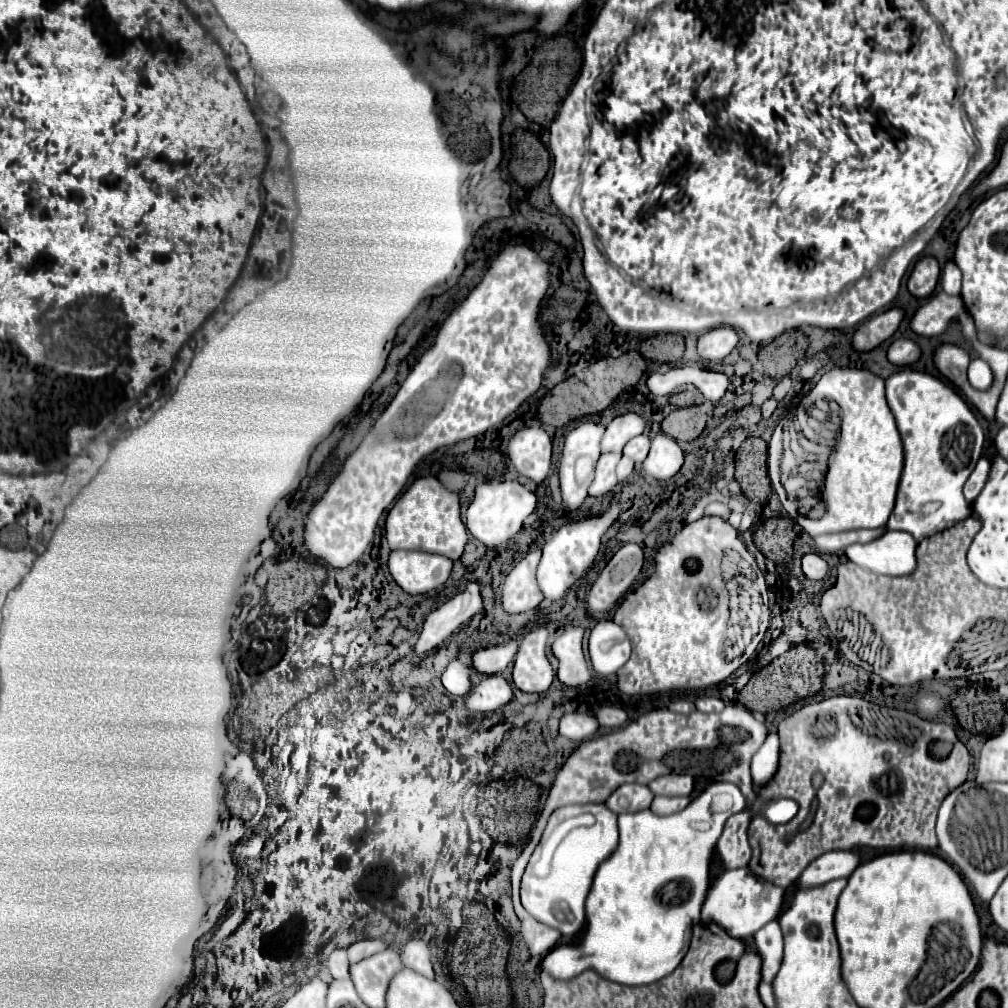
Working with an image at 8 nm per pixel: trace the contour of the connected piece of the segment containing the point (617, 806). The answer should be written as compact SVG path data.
M623 784L605 804L615 812L639 812L651 806L655 794L649 790L649 786L643 784Z

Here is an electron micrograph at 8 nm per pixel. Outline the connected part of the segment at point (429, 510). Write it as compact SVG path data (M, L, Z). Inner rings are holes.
M433 476L417 478L389 510L385 534L391 550L421 550L459 560L467 542L467 528L459 512L459 494L447 490Z

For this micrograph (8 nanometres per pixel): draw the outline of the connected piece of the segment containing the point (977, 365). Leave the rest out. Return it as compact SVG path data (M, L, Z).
M973 358L973 360L971 360L967 374L969 374L969 382L971 382L973 388L977 388L977 390L985 390L985 388L989 388L991 382L993 382L993 374L991 374L991 370L989 370L989 364L987 364L985 360L981 360L981 358Z

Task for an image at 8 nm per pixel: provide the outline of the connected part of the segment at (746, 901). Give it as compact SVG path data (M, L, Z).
M749 868L725 870L709 888L701 918L705 922L715 922L733 938L747 938L753 936L759 928L763 928L767 922L777 920L781 916L785 894L787 892L783 888L767 882L765 878L755 876Z

